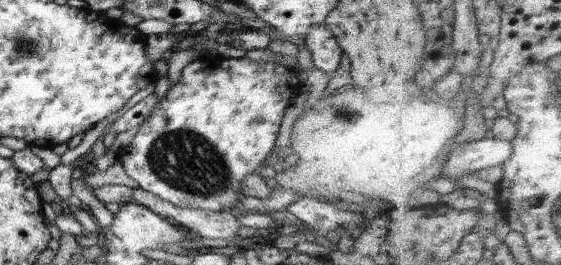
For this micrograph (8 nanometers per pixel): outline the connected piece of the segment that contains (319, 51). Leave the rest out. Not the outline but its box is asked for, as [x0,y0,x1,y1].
[305,23,343,74]

